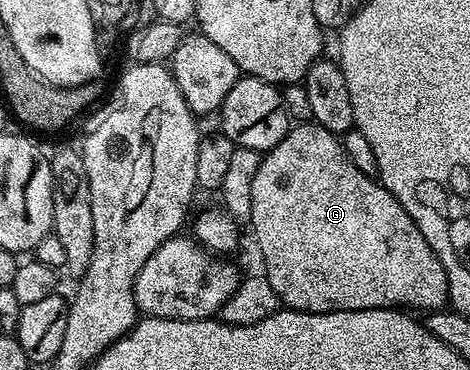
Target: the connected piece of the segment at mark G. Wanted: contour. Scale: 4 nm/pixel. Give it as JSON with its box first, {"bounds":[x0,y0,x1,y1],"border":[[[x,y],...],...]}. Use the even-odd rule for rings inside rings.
{"bounds":[248,127,450,313],"border":[[[291,127],[288,135],[284,135],[284,139],[280,139],[280,143],[276,143],[276,147],[272,147],[264,155],[252,179],[252,215],[248,225],[249,228],[254,228],[259,255],[266,257],[264,275],[283,306],[299,309],[302,313],[331,313],[337,309],[392,309],[395,307],[405,307],[410,311],[415,311],[414,309],[433,311],[447,308],[450,299],[450,284],[448,275],[442,271],[442,264],[436,251],[426,248],[424,235],[418,233],[418,229],[410,220],[408,211],[400,207],[400,203],[394,200],[394,196],[387,193],[386,188],[374,177],[362,176],[362,172],[355,169],[352,162],[346,160],[346,154],[340,151],[340,141],[337,136],[331,135],[326,129],[317,127]]]}

